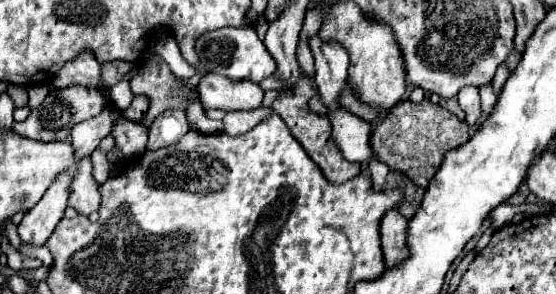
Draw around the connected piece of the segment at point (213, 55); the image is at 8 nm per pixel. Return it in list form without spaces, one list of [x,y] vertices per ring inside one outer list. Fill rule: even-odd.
[[[250,26],[220,28],[220,30],[214,30],[214,32],[202,34],[196,40],[196,52],[198,52],[198,58],[200,58],[200,66],[206,72],[222,74],[222,76],[230,78],[232,82],[250,80],[250,82],[258,84],[260,80],[268,78],[274,72],[274,68],[276,68],[272,56],[264,48],[262,40],[256,36],[254,28],[250,28]]]

